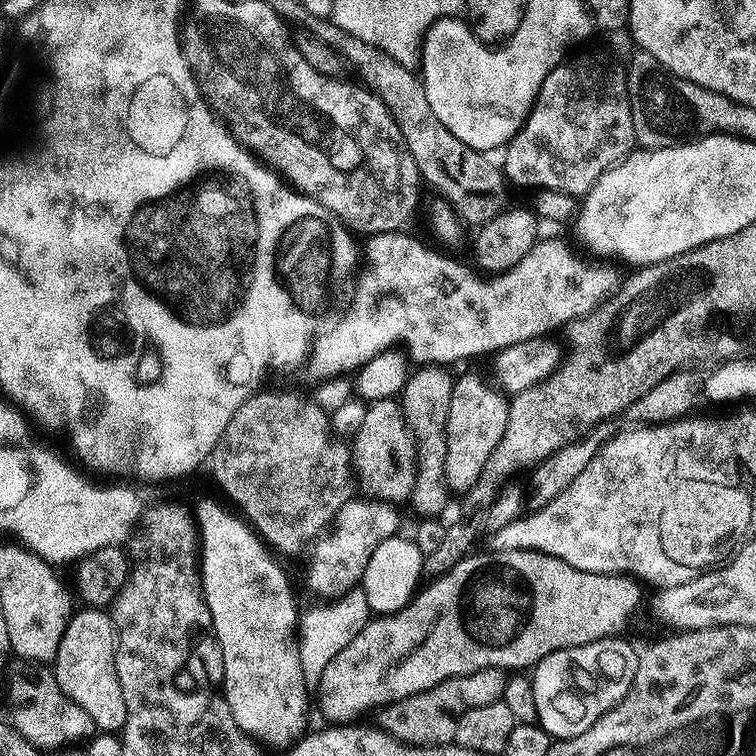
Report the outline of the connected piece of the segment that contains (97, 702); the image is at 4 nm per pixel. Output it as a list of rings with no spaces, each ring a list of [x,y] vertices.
[[[84,606],[73,611],[68,619],[66,634],[62,634],[62,642],[58,642],[58,654],[54,661],[54,673],[58,685],[66,697],[73,700],[93,720],[100,732],[119,733],[126,722],[126,698],[122,696],[122,682],[118,682],[116,669],[116,623],[107,611],[91,606]]]

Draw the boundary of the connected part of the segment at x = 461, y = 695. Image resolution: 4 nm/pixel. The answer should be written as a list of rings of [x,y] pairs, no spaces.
[[[503,668],[474,670],[474,674],[446,678],[430,690],[384,705],[378,712],[378,727],[381,732],[386,732],[401,744],[409,746],[453,743],[454,718],[461,716],[466,710],[474,710],[474,706],[490,706],[490,702],[502,700],[508,679]]]

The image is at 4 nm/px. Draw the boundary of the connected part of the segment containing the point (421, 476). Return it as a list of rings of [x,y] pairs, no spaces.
[[[420,366],[409,375],[403,392],[398,397],[404,422],[416,441],[416,482],[410,505],[420,518],[440,518],[448,508],[450,489],[446,480],[446,426],[450,418],[450,398],[454,376],[444,366]]]

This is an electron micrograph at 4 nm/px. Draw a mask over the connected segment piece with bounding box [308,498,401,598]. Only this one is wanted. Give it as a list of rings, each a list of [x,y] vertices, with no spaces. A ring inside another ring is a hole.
[[[354,498],[344,504],[344,510],[327,534],[315,541],[312,552],[312,569],[308,584],[320,598],[335,598],[352,591],[361,583],[367,563],[380,543],[397,535],[400,529],[400,508],[386,500]]]

